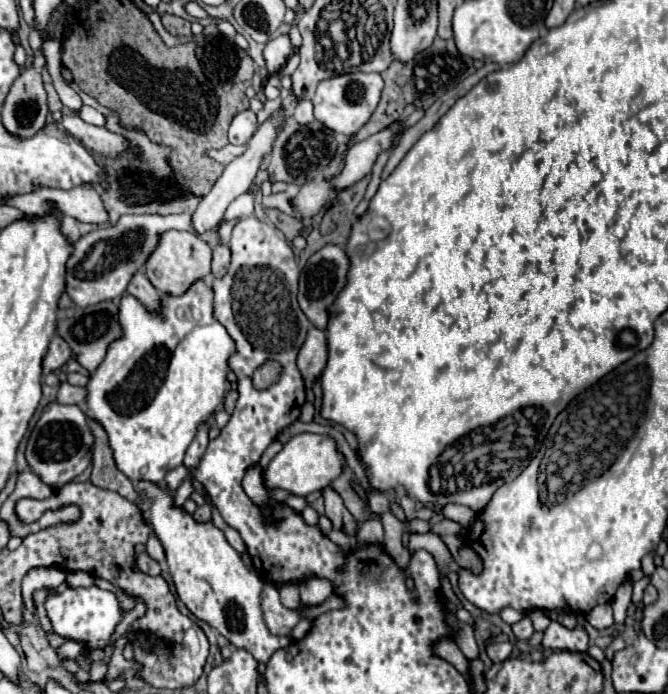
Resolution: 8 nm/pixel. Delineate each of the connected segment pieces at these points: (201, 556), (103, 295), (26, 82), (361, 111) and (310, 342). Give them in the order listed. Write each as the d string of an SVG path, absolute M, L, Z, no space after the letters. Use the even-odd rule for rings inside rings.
M139 482L139 492L143 492L149 502L147 510L143 510L145 520L163 542L167 564L183 604L199 620L205 620L221 636L225 636L235 648L245 648L257 662L267 662L273 652L287 648L293 638L271 634L263 620L261 594L265 582L255 572L245 568L239 552L225 540L223 532L211 522L195 522L181 508L175 508L173 496L167 488L151 482Z
M175 214L175 216L121 216L117 224L99 226L93 232L81 236L73 244L73 252L67 260L65 274L65 292L75 302L75 306L85 308L91 304L99 304L103 300L119 298L133 272L139 270L149 254L155 250L159 236L167 230L191 230L191 214Z
M33 64L33 68L25 68L7 94L1 116L5 130L13 132L13 136L35 136L47 122L47 94L39 74L43 66Z
M357 72L357 74L343 74L343 76L323 80L317 86L317 92L311 100L315 118L335 134L347 134L347 136L355 134L359 128L363 128L363 124L377 108L381 90L383 90L383 78L379 74Z
M309 328L305 344L297 354L297 366L304 380L307 390L312 389L317 383L321 370L327 362L327 336L319 328Z

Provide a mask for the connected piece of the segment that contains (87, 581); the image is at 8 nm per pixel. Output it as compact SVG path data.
M77 570L77 572L69 572L67 574L67 584L69 586L91 586L93 584L93 576L89 576L89 572L81 572L81 570Z

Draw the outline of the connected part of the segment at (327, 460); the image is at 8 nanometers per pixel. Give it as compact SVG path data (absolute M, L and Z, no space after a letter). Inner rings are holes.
M297 434L285 446L279 454L269 462L269 466L263 470L263 486L267 490L285 490L293 496L307 496L315 490L323 490L331 480L335 480L341 474L343 456L337 452L335 440L329 436L319 434Z

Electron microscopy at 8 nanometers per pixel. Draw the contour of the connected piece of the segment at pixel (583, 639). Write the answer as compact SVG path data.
M577 616L577 628L567 630L559 622L551 622L543 634L541 646L543 650L569 650L569 652L585 652L587 650L587 632L583 630L583 618Z

